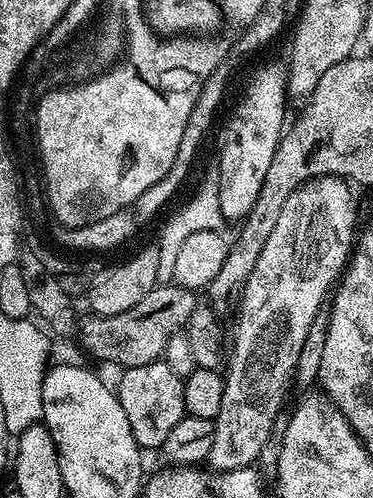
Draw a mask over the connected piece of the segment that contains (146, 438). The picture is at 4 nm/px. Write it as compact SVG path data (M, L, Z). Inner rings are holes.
M160 359L132 369L120 372L117 396L125 411L125 419L129 419L129 427L133 427L133 439L140 450L162 450L169 431L177 427L184 417L183 412L183 378L169 371L167 362Z

